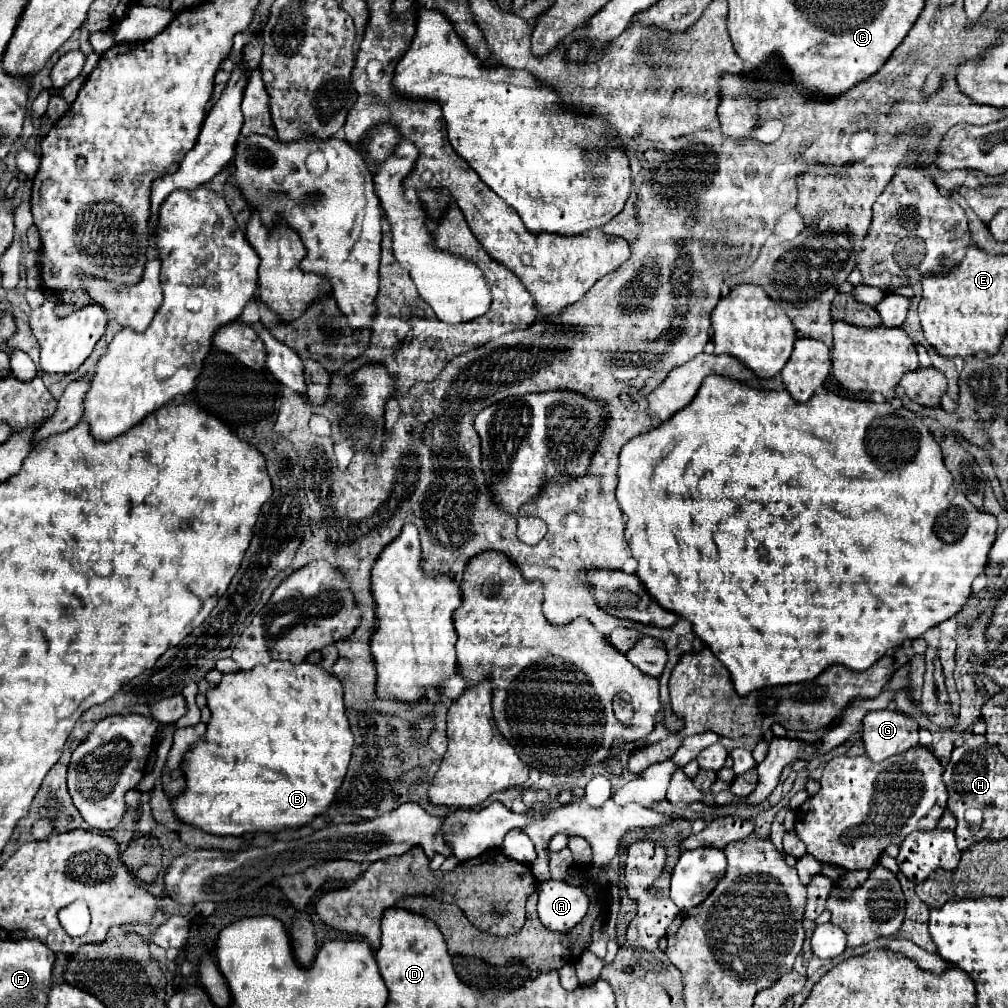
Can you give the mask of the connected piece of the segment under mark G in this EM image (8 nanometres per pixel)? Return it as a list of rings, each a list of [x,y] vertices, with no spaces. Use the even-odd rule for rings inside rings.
[[[873,710],[863,718],[861,740],[873,762],[881,762],[893,754],[913,748],[919,738],[919,724],[899,710]]]

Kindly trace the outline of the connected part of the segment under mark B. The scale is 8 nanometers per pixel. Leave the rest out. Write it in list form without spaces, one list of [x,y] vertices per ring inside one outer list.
[[[269,662],[269,664],[257,664],[253,670],[241,670],[235,674],[225,674],[223,680],[207,692],[207,704],[211,710],[211,720],[207,724],[207,734],[205,740],[193,744],[185,752],[185,778],[187,778],[187,788],[185,792],[173,800],[173,812],[187,824],[199,826],[201,830],[209,834],[231,834],[231,836],[241,836],[245,832],[277,832],[281,828],[299,828],[307,822],[311,822],[317,814],[323,814],[337,788],[343,782],[343,776],[347,772],[347,764],[351,760],[351,748],[353,748],[353,734],[349,730],[349,720],[345,714],[345,702],[343,702],[343,684],[327,672],[319,664],[311,662],[301,662],[301,664],[291,664],[291,662]]]

